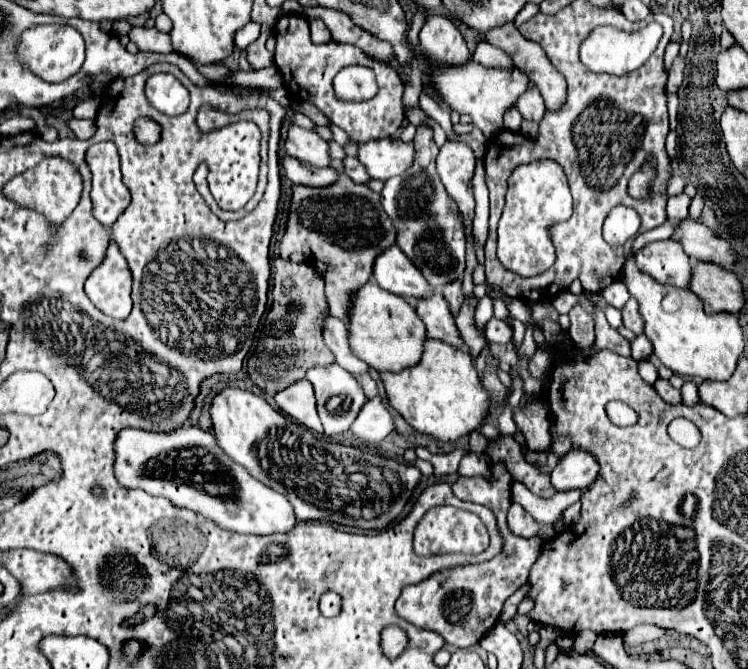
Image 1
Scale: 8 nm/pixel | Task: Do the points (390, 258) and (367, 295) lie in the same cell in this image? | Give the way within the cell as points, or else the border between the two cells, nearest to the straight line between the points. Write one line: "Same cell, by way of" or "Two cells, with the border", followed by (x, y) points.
Two cells, with the border (371, 279), (374, 284), (379, 285), (385, 291), (390, 291), (392, 294), (400, 295), (406, 298), (406, 300), (413, 302)

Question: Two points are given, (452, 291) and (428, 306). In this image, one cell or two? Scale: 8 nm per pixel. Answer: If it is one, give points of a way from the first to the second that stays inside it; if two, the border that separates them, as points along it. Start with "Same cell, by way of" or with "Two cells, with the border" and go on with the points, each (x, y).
Two cells, with the border (441, 291), (441, 293), (444, 295), (444, 298), (447, 300), (447, 303), (449, 304), (449, 309), (451, 310), (453, 317), (455, 318)

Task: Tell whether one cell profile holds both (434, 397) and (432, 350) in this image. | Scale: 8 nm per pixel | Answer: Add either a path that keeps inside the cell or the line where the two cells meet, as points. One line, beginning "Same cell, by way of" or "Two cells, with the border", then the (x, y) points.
Same cell, by way of (437, 374)

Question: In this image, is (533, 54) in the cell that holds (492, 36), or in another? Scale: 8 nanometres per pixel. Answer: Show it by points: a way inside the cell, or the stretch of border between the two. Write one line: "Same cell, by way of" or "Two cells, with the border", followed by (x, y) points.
Same cell, by way of (513, 40)

